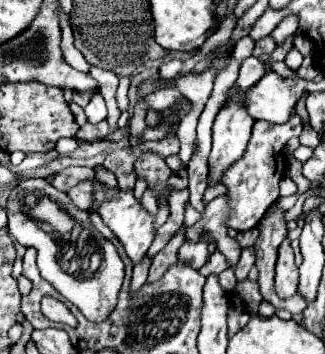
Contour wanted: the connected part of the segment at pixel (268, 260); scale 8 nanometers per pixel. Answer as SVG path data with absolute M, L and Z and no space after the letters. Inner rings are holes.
M275 206L267 212L267 216L263 216L263 220L259 222L259 238L255 242L255 256L257 262L255 266L259 268L259 290L265 302L273 304L275 308L285 308L295 312L301 312L299 308L299 300L281 300L275 290L273 290L273 276L275 276L275 262L277 262L277 250L281 246L281 242L287 236L287 226L283 220L283 212L279 212ZM297 302L297 304L291 304Z

